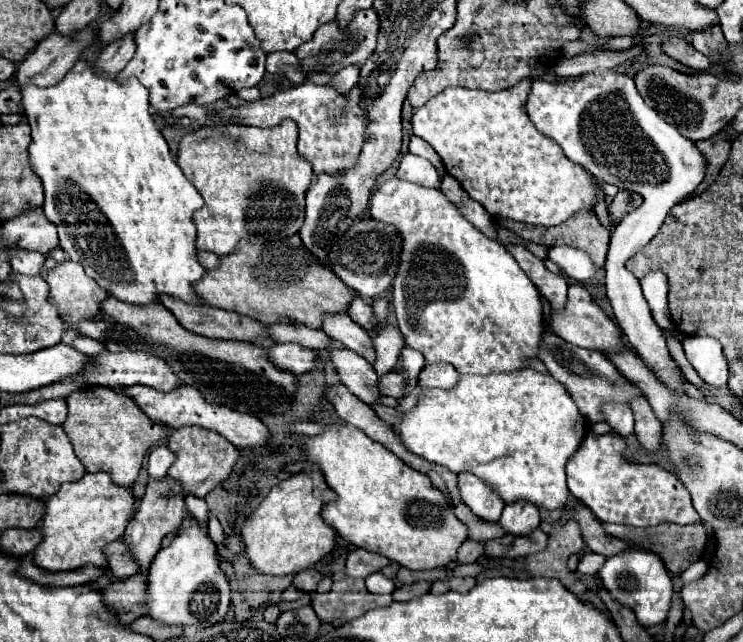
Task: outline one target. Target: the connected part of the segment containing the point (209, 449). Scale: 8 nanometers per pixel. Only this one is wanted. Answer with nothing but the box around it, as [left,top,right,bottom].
[167,426,239,498]

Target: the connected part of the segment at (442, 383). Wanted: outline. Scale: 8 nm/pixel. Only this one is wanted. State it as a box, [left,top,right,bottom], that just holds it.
[419,364,459,388]

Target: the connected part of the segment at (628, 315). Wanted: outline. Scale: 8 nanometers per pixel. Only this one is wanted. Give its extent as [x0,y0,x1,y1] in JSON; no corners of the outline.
[525,68,705,392]

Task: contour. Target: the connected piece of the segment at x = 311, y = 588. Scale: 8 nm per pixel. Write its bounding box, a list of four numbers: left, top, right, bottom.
[293,568,321,592]

